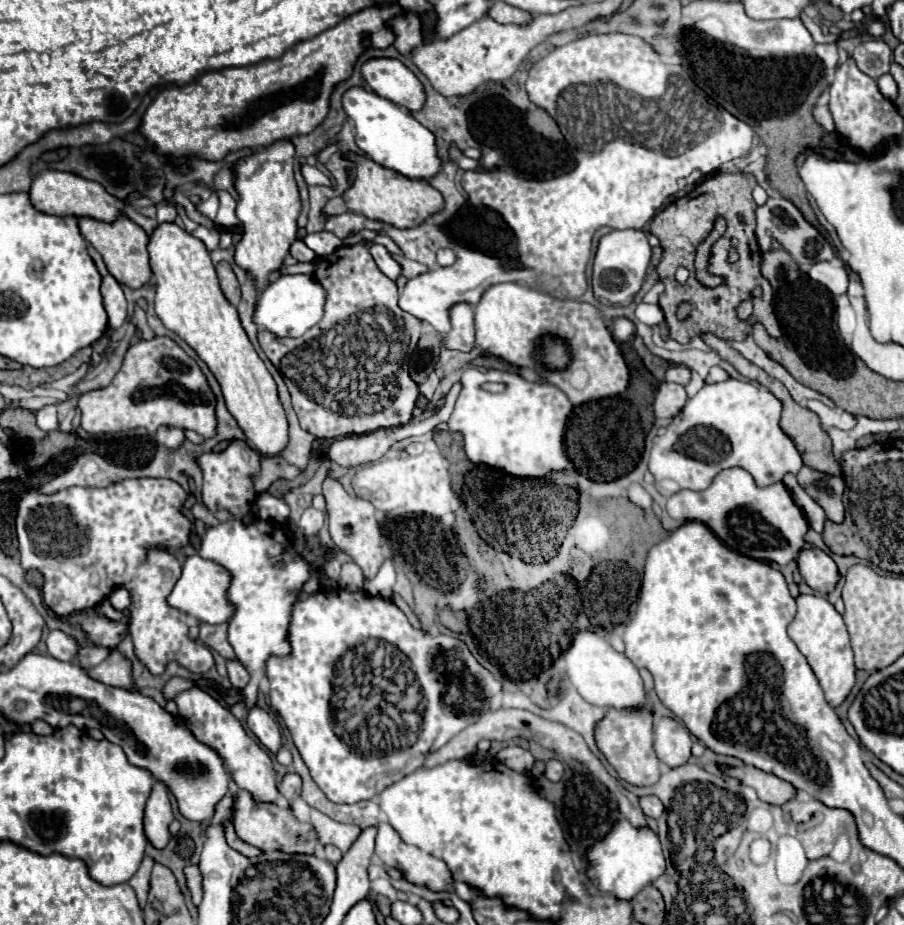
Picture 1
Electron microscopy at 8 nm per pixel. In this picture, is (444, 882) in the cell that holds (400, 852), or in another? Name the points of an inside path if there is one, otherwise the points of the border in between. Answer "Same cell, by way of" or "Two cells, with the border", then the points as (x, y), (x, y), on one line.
Same cell, by way of (422, 869)

